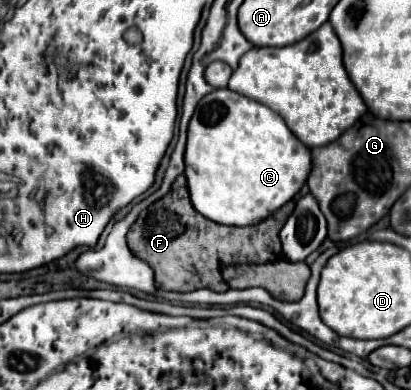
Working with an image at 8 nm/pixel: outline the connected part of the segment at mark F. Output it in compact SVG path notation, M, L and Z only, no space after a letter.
M179 175L171 191L141 211L139 219L131 225L127 233L127 245L135 257L149 263L155 273L155 287L165 291L195 291L195 289L211 289L211 291L227 291L227 283L219 273L219 265L235 265L235 263L269 263L283 257L279 231L285 225L287 217L295 209L295 201L285 203L265 221L251 227L227 227L213 223L199 215L187 191L187 181Z

